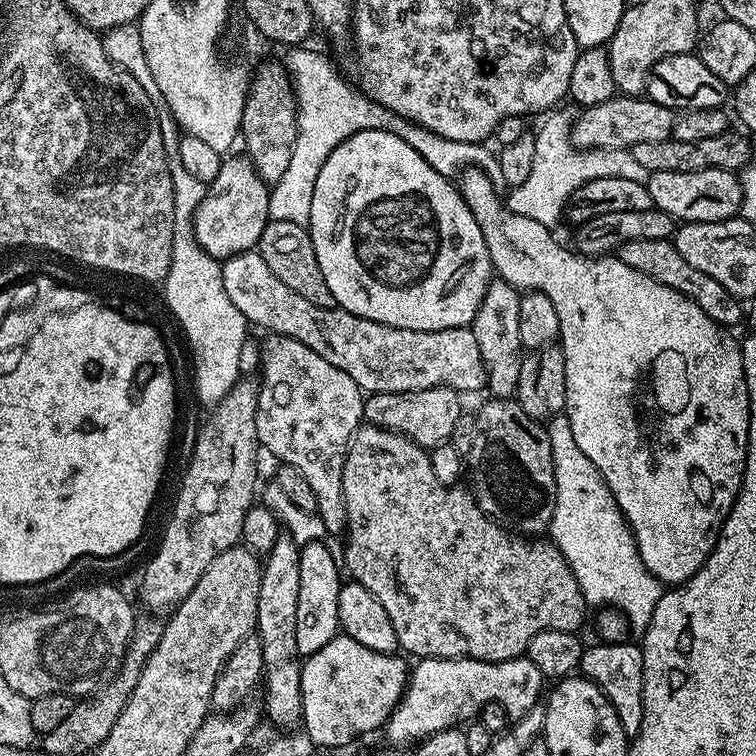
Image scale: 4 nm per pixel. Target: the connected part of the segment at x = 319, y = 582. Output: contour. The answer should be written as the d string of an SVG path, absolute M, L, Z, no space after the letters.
M317 542L303 545L298 562L298 627L294 638L298 638L301 657L313 656L326 642L330 642L340 631L338 618L338 594L342 583L342 568L338 556L327 548L327 543Z

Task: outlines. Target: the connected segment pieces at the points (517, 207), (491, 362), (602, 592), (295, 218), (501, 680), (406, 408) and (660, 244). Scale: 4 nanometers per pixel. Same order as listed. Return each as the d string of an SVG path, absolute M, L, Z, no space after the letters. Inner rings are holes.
M553 111L543 117L544 125L534 134L533 169L526 182L511 189L509 198L506 198L506 206L510 212L521 214L524 218L531 218L534 222L551 228L563 217L569 198L586 182L598 178L625 178L639 184L647 184L651 176L651 172L643 168L627 149L606 151L577 148L571 140L573 117L560 111Z
M499 278L493 279L488 285L486 294L482 298L482 306L478 306L476 316L472 319L471 330L474 338L478 338L478 348L482 354L484 363L484 374L486 377L486 388L493 397L512 398L516 394L516 383L518 382L518 370L522 359L522 349L518 338L518 306L520 305L521 293L514 286Z
M563 414L553 416L547 421L546 427L550 438L550 450L554 456L554 474L556 475L556 505L552 515L550 539L566 558L574 578L578 578L578 586L584 595L585 605L598 604L597 606L616 608L624 614L633 629L643 630L647 628L654 614L654 606L658 598L666 591L665 585L657 582L656 576L650 574L650 570L646 570L638 554L636 539L632 537L632 530L628 527L610 486L606 486L594 462L590 462L590 458L586 458L586 454L578 450L578 442L574 442L574 433L570 431L568 417Z
M305 47L300 56L300 64L304 69L298 76L298 112L302 117L296 134L296 145L290 158L290 166L286 166L286 174L270 188L269 217L282 222L298 222L308 225L310 222L310 202L314 202L314 182L318 182L318 170L322 170L322 162L330 158L330 154L346 138L358 134L362 130L386 130L390 134L398 134L406 146L414 146L438 174L449 178L459 177L465 168L480 168L493 182L502 181L502 170L495 151L484 148L483 143L454 142L450 138L442 138L421 124L403 120L394 110L386 110L378 102L371 100L355 83L347 84L340 77L340 72L314 49Z
M525 656L506 659L503 664L485 664L482 660L429 660L421 659L411 669L408 688L392 717L382 729L387 743L392 746L415 745L436 732L467 725L479 717L488 704L502 706L510 720L525 716L541 699L544 677L538 666ZM512 696L524 696L524 704L516 704Z
M427 388L417 392L374 392L365 399L364 420L410 438L419 448L431 450L449 443L454 434L454 422L462 414L461 393L453 388Z
M671 239L626 242L618 250L618 259L626 262L626 266L634 266L634 270L662 282L662 286L670 286L681 292L686 298L698 302L698 306L702 306L702 310L706 310L706 314L710 314L714 322L733 326L732 324L738 323L744 316L743 310L740 309L743 308L741 301L729 294L726 286L714 282L710 274L702 274L702 270L694 270L694 266L690 266L690 262L686 262L686 258L678 254L676 245Z

